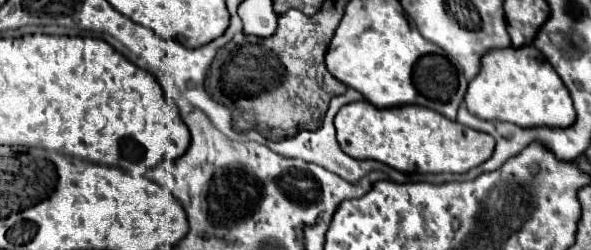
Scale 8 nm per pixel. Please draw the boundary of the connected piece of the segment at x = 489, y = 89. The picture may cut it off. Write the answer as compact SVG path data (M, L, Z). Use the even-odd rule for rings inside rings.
M533 45L491 49L481 57L481 69L469 83L465 103L471 115L479 119L497 119L519 127L569 127L575 121L575 109L561 77L551 63Z

